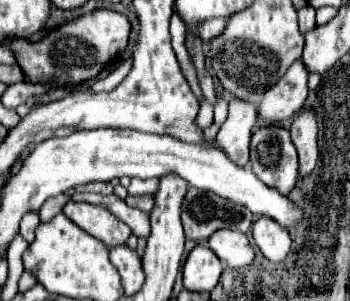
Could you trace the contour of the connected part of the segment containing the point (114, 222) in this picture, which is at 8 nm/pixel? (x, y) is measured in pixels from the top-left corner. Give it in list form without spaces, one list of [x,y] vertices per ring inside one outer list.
[[[69,200],[63,206],[63,214],[73,220],[81,230],[101,240],[107,248],[125,244],[131,236],[131,228],[125,222],[117,220],[111,212],[87,202]]]

